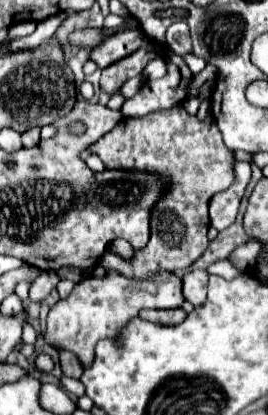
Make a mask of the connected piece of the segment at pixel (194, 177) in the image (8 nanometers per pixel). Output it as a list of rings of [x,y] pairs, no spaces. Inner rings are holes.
[[[183,106],[147,114],[145,118],[123,118],[113,130],[89,146],[107,168],[113,170],[147,170],[171,180],[171,188],[163,194],[151,214],[151,240],[145,248],[135,250],[131,258],[105,252],[99,260],[105,268],[115,268],[127,278],[145,278],[159,270],[187,270],[209,246],[209,200],[233,184],[235,156],[225,146],[213,116],[199,120],[189,116]]]

